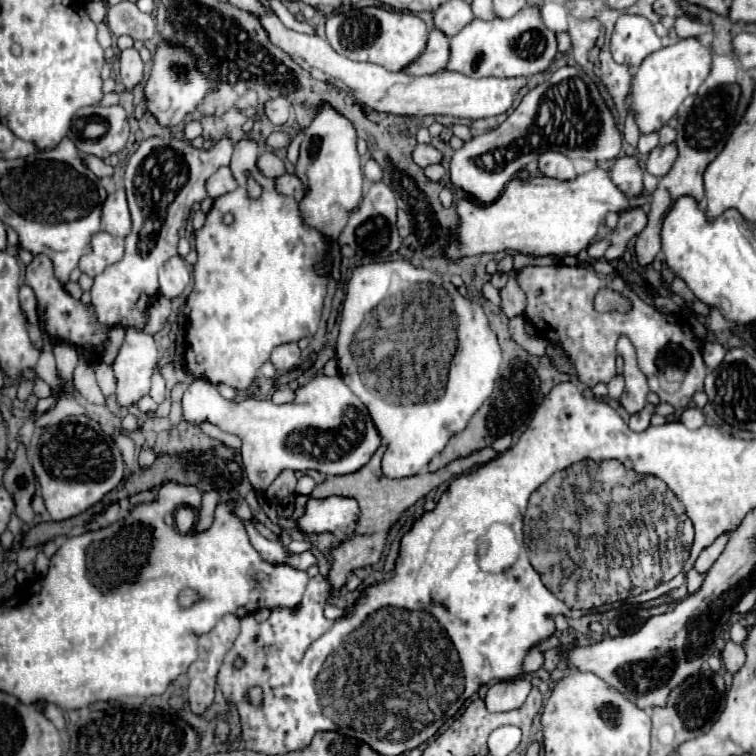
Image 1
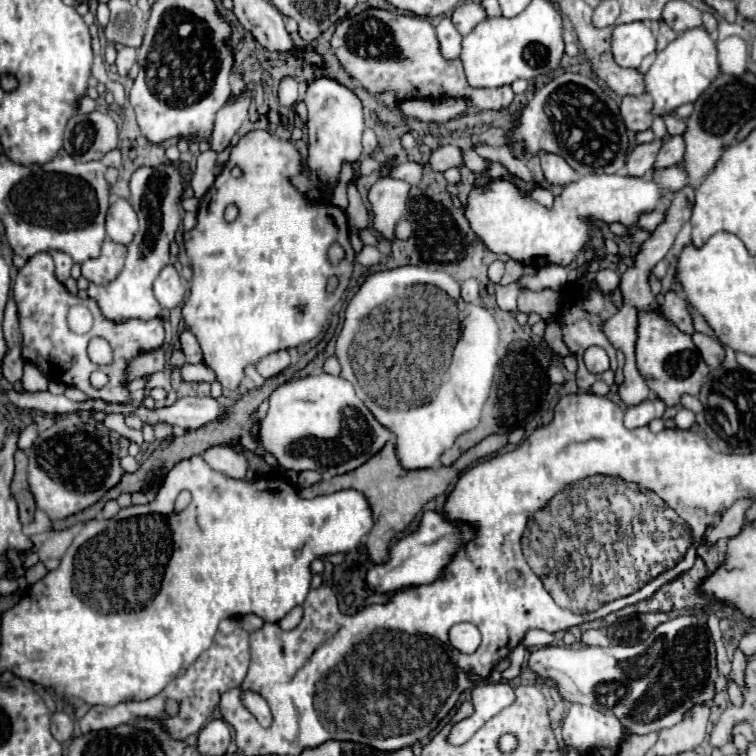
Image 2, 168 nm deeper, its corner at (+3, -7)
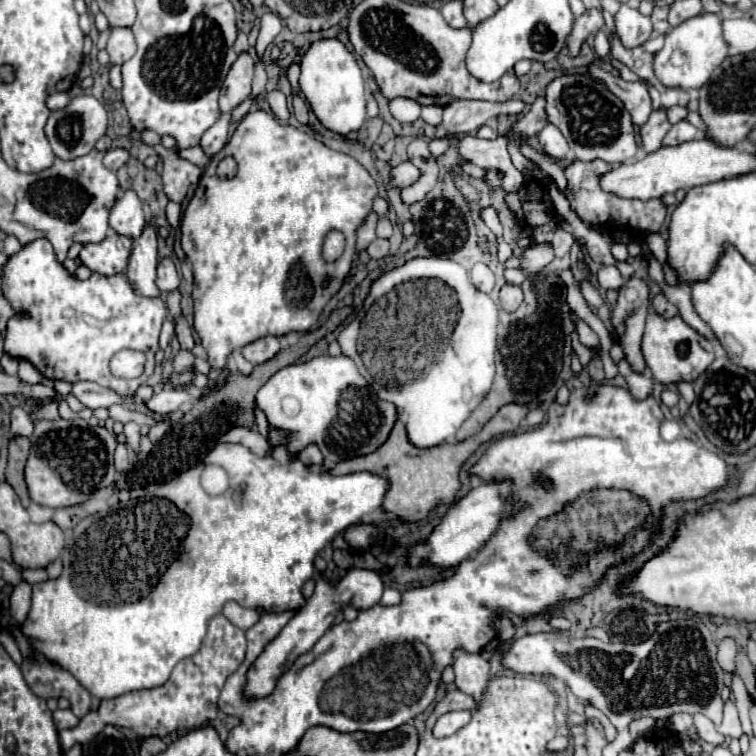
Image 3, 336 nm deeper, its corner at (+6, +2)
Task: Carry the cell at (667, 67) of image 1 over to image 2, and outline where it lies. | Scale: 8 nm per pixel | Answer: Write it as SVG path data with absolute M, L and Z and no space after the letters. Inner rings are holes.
M702 26L682 32L662 52L658 52L654 64L644 76L646 92L654 100L654 114L666 116L686 102L696 102L696 98L712 84L712 80L718 74L720 74L718 52L712 36Z

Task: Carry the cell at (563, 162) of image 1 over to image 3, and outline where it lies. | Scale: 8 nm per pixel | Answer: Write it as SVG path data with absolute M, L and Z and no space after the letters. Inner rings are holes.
M545 125L545 129L539 133L539 143L541 143L541 149L545 155L549 155L551 159L565 159L567 151L569 151L569 145L565 141L565 137L561 135L561 131L555 127L555 125Z

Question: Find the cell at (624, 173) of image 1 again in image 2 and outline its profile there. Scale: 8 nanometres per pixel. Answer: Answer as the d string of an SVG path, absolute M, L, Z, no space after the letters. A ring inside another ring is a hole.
M654 138L652 142L638 144L628 156L628 162L626 162L628 174L630 176L644 176L644 174L648 174L652 170L654 162L656 162L656 154L658 154L662 144L664 144L662 138Z

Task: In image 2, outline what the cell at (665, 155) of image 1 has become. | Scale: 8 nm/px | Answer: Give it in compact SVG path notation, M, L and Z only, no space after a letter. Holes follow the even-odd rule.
M672 136L672 138L666 140L664 146L660 148L654 168L668 168L668 166L680 164L680 162L684 160L684 152L686 152L684 138L682 138L682 136Z

